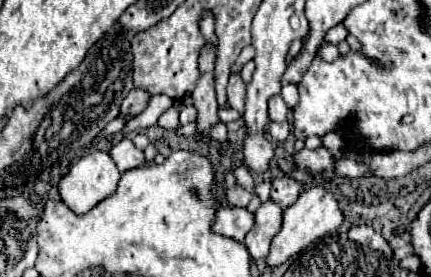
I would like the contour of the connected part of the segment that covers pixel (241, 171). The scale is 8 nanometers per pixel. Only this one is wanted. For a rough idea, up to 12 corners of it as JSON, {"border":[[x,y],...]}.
{"border":[[244,165],[236,167],[232,173],[240,185],[252,191],[254,181]]}

